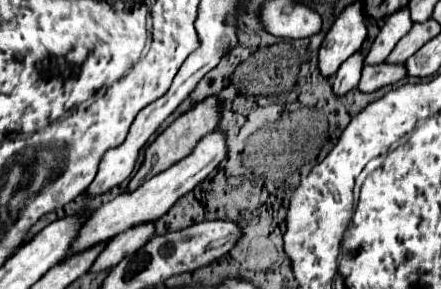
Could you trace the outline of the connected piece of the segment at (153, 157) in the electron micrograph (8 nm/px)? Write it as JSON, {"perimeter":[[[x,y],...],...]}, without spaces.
{"perimeter":[[[206,98],[204,102],[196,104],[192,110],[188,110],[186,114],[182,114],[178,120],[174,120],[174,122],[146,148],[144,162],[142,162],[140,170],[136,172],[136,176],[130,180],[126,192],[136,190],[140,184],[144,184],[146,180],[150,180],[152,176],[156,176],[156,174],[168,170],[172,164],[176,164],[176,162],[180,162],[182,158],[186,158],[186,156],[190,154],[190,150],[196,148],[198,140],[204,138],[206,134],[210,134],[210,132],[216,128],[216,124],[218,124],[216,112],[218,112],[218,100],[216,100],[216,98]]]}

